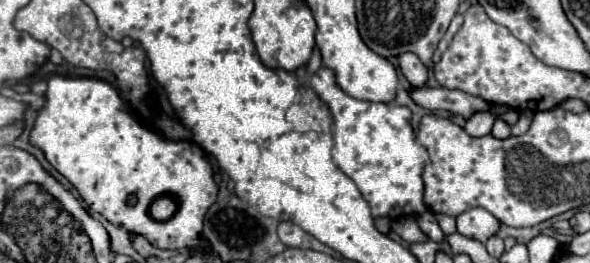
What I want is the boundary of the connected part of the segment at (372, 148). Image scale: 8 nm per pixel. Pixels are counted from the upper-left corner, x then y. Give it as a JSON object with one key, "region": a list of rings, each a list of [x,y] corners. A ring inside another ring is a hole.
{"region":[[[320,67],[310,79],[310,87],[328,107],[334,119],[334,163],[358,185],[362,197],[370,205],[372,217],[412,217],[430,211],[424,203],[424,167],[426,149],[416,143],[410,125],[410,109],[396,103],[358,101],[346,95],[334,81],[328,67]]]}

